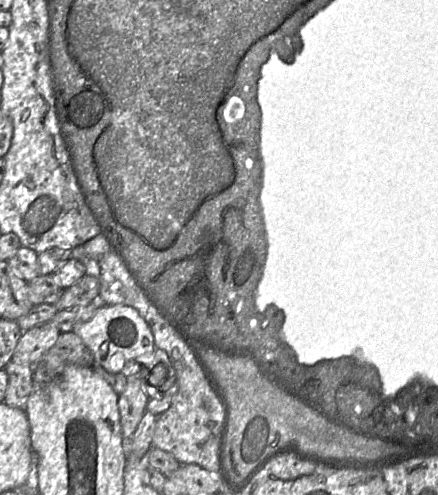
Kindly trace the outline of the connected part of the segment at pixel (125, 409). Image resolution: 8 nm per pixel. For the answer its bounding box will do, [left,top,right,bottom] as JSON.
[118,377,148,440]

